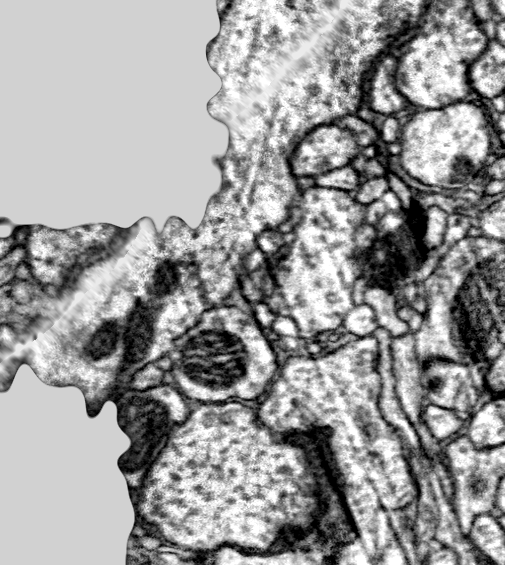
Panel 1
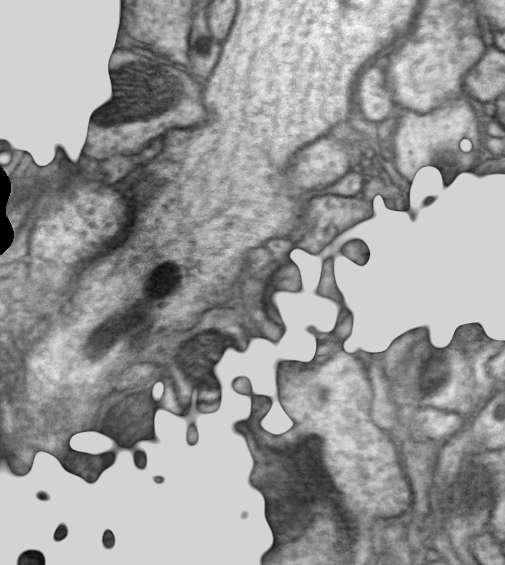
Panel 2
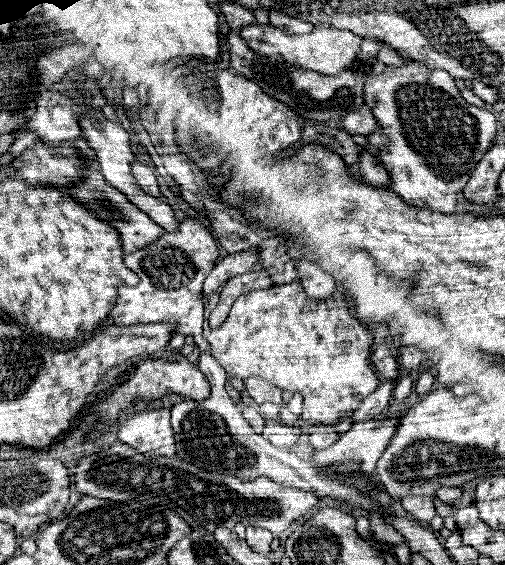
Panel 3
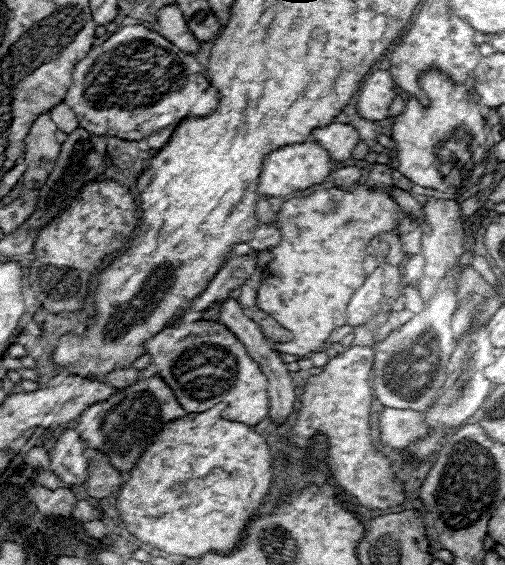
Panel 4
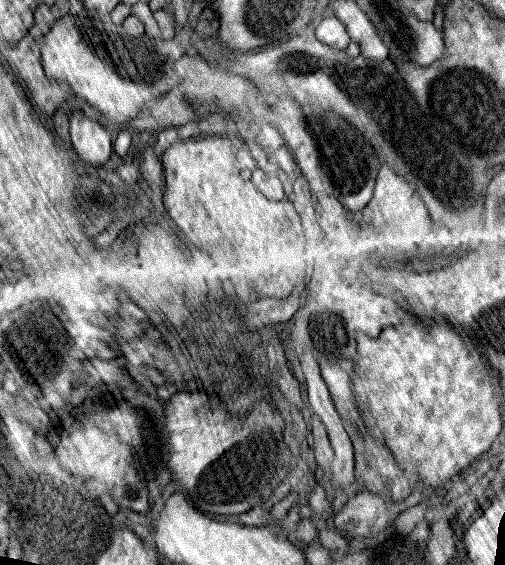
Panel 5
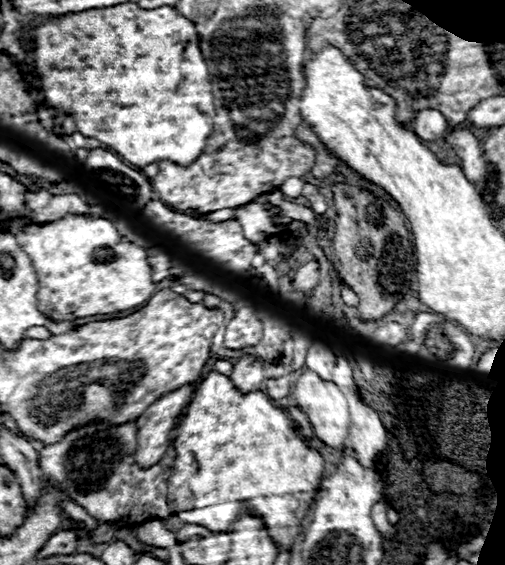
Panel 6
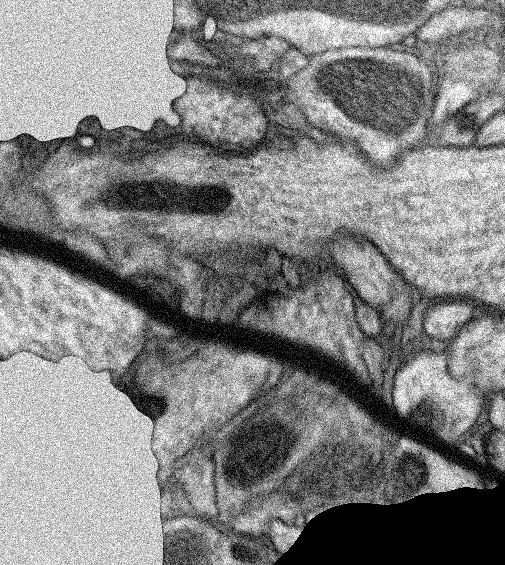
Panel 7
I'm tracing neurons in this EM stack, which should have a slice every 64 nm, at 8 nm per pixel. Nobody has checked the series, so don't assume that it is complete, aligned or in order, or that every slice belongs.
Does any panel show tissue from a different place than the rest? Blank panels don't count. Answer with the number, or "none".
6

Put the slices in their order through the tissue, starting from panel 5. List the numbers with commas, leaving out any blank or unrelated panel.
5, 3, 4, 7, 2, 1

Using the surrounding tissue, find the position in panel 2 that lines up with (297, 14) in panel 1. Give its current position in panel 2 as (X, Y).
(291, 21)

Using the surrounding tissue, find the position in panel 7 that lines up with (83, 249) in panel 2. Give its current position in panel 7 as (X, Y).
(203, 124)

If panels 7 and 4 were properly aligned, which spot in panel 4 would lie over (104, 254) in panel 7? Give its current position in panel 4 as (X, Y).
(142, 371)

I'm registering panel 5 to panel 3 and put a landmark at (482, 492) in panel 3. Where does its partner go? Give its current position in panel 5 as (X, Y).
(108, 8)

